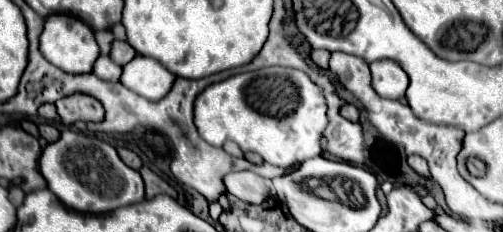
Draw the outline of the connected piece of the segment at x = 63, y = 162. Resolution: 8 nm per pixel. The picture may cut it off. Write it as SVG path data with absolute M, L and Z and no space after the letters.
M63 131L55 143L49 143L39 157L39 171L47 187L67 205L81 213L109 213L117 207L133 205L145 199L139 171L127 167L115 147L83 133Z

